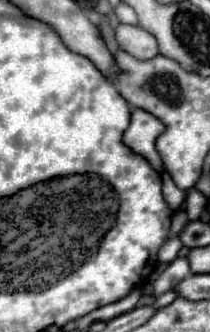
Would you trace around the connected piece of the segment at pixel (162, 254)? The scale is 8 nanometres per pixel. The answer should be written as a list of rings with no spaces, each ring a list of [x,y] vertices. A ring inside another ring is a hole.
[[[179,237],[168,239],[159,249],[157,260],[160,263],[170,263],[177,256],[180,249],[183,247]]]

